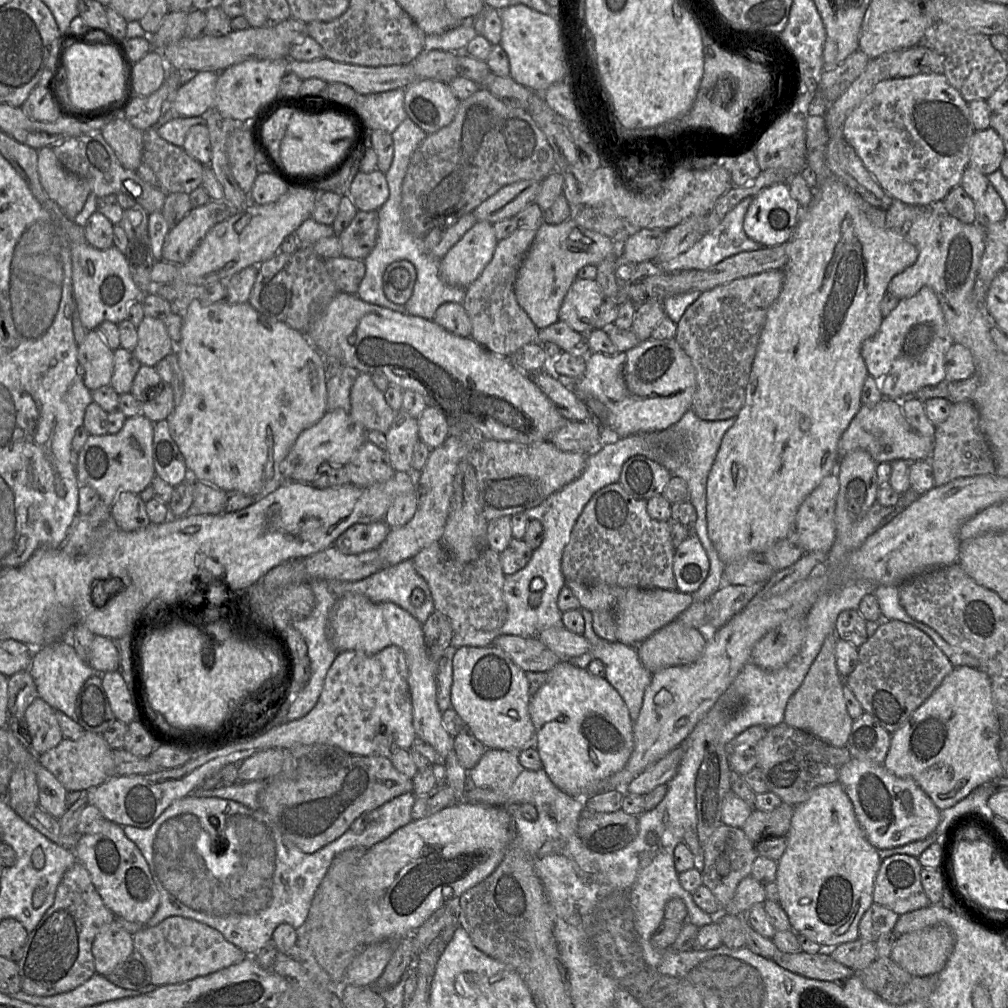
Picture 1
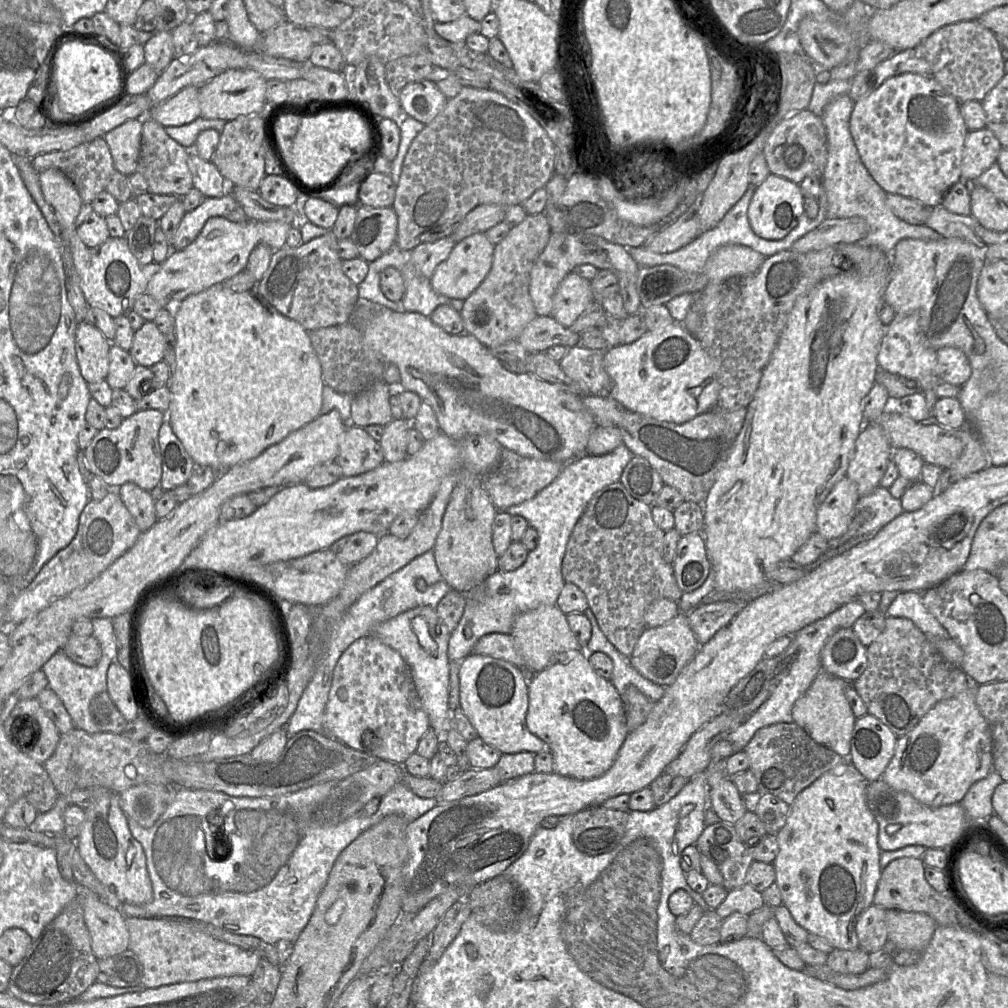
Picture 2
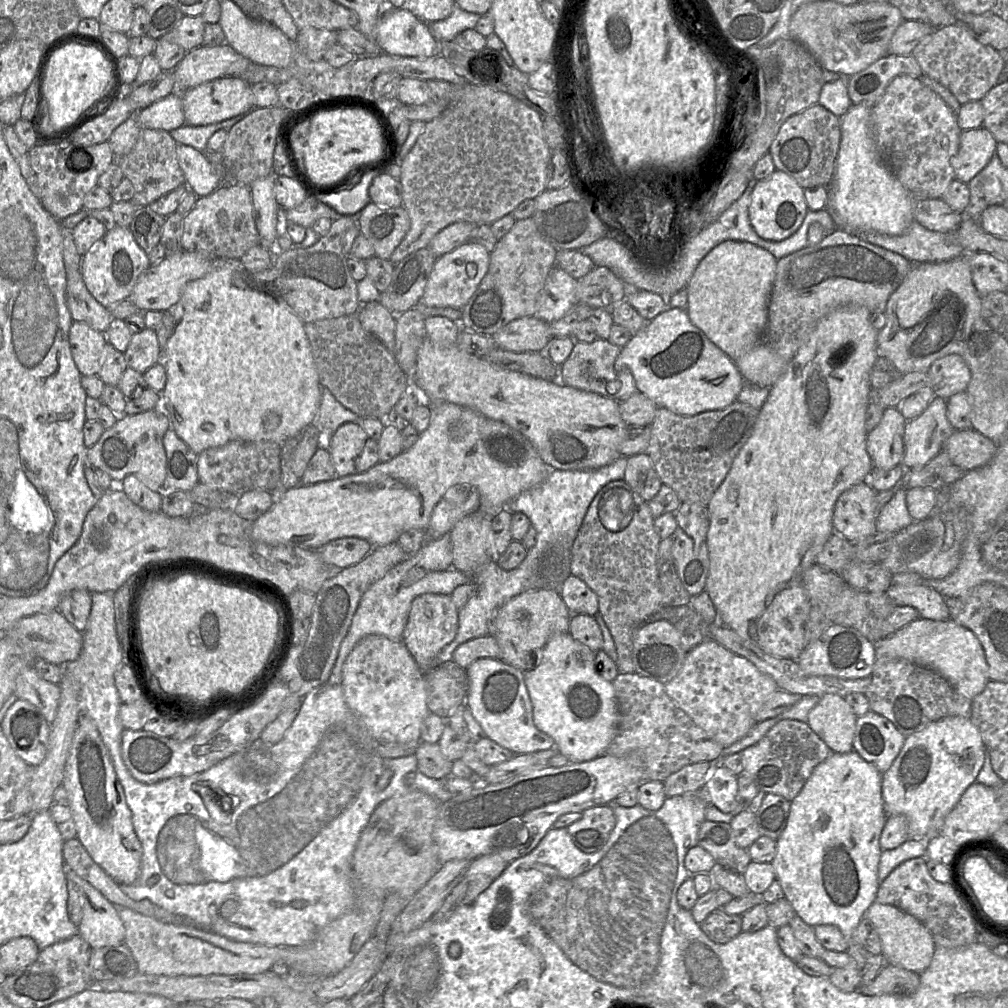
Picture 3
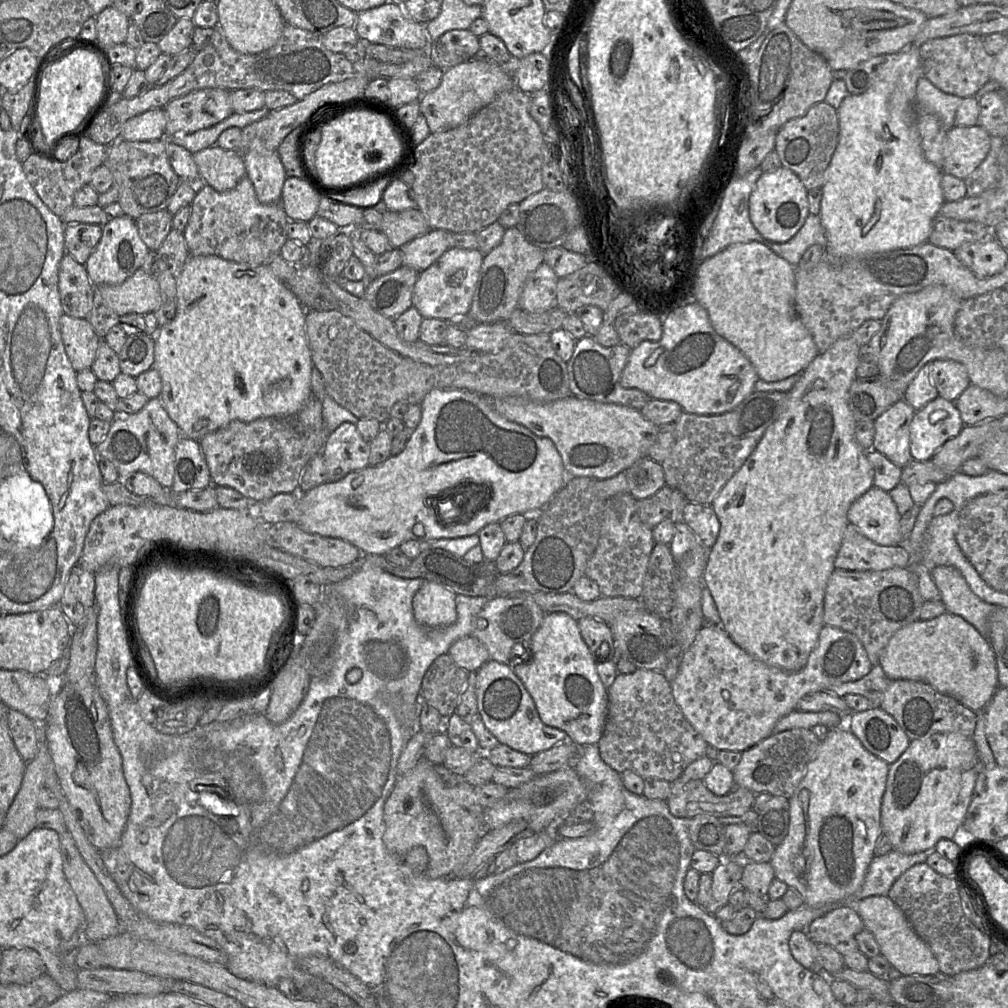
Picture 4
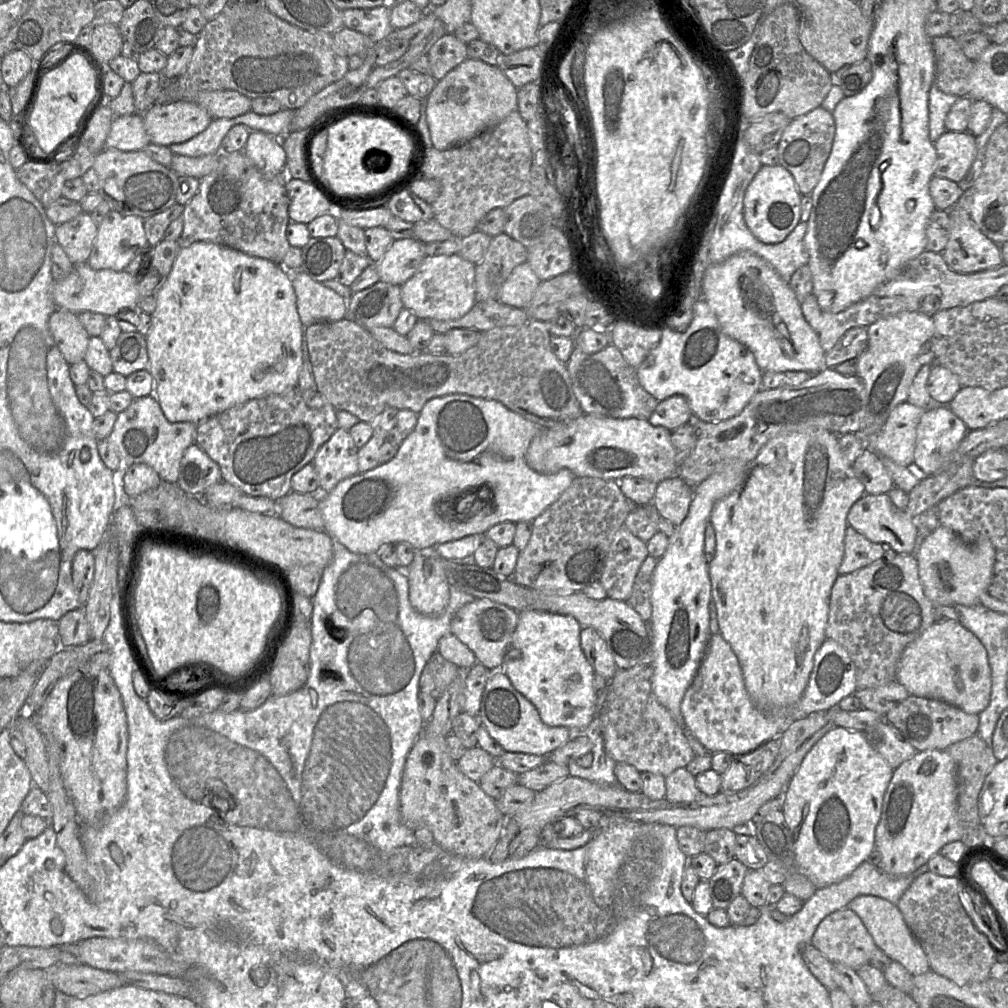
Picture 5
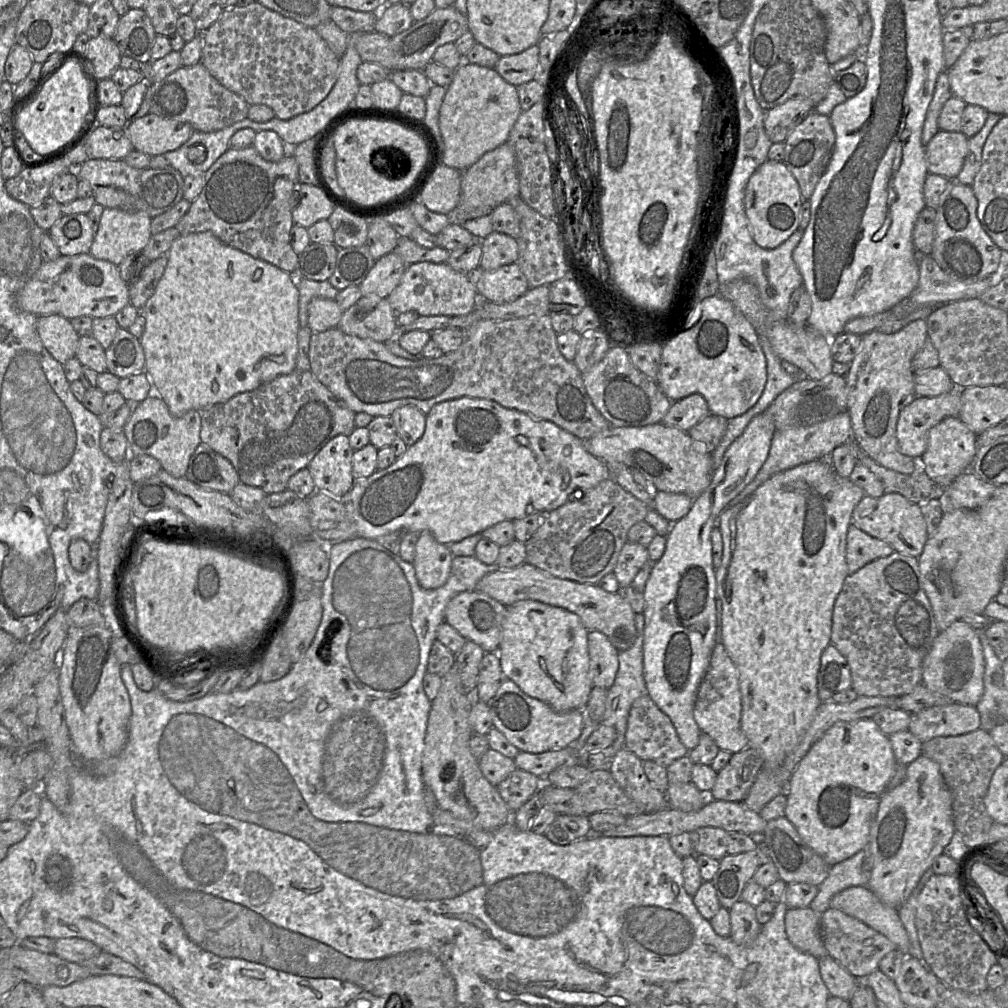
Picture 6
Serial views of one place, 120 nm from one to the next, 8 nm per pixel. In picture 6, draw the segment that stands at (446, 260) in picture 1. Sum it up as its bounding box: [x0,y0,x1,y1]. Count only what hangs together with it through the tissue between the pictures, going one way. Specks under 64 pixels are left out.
[387,262,481,316]

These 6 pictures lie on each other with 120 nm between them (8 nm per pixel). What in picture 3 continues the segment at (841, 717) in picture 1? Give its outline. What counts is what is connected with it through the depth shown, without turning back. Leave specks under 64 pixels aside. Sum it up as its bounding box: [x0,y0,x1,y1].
[807,694,857,753]

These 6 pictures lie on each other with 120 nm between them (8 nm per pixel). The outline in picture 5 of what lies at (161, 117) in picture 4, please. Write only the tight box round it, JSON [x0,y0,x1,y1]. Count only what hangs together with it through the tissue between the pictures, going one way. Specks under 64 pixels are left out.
[104,113,150,151]

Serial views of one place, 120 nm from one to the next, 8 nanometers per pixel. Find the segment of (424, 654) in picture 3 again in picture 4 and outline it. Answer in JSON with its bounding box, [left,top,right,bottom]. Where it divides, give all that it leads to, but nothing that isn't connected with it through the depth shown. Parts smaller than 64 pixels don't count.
[412,580,457,628]

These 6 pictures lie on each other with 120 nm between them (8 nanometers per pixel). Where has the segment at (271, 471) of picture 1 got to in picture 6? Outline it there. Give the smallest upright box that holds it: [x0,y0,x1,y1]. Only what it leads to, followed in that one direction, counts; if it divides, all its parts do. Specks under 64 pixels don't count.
[137,231,300,417]

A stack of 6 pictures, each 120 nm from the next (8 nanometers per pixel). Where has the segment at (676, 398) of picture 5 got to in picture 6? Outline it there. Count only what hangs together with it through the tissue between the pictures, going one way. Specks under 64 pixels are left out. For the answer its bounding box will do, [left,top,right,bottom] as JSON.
[661,394,710,432]

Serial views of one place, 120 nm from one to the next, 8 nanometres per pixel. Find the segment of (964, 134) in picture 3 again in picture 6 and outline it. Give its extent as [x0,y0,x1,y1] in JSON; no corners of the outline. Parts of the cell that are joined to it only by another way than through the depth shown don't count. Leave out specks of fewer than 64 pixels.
[925,130,968,180]

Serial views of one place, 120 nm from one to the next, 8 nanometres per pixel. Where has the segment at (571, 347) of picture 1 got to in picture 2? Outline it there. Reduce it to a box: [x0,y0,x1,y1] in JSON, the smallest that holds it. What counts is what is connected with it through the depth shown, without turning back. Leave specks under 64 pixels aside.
[517,315,580,352]

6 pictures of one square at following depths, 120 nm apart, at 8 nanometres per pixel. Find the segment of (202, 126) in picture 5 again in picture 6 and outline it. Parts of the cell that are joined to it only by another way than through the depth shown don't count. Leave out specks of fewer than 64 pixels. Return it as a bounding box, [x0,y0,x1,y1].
[125,113,194,157]

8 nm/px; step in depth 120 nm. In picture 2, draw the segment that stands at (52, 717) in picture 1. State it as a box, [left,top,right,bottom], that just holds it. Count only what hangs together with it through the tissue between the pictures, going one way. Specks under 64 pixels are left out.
[3,698,61,765]

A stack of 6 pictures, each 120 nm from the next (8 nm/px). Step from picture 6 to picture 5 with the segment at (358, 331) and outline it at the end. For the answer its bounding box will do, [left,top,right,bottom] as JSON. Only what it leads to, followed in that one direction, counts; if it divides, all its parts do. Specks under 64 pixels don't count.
[346,281,403,329]

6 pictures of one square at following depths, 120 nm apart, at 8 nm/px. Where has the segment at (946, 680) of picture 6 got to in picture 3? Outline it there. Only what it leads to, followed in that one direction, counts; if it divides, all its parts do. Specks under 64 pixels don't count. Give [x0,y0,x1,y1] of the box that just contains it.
[876,618,990,701]

